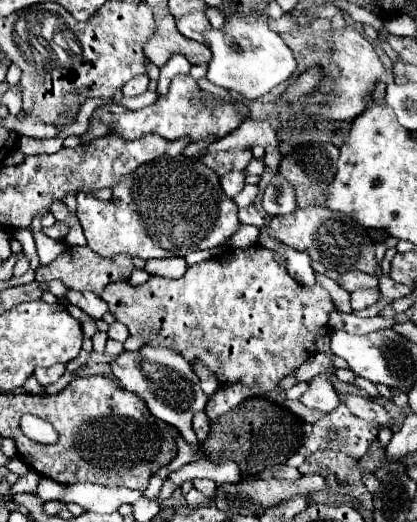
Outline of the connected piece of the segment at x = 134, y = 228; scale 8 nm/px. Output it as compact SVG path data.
M162 157L140 165L112 189L112 199L102 201L78 193L78 219L88 247L100 257L126 253L130 257L166 259L184 257L188 251L224 245L240 227L236 203L222 193L220 177L196 157Z

